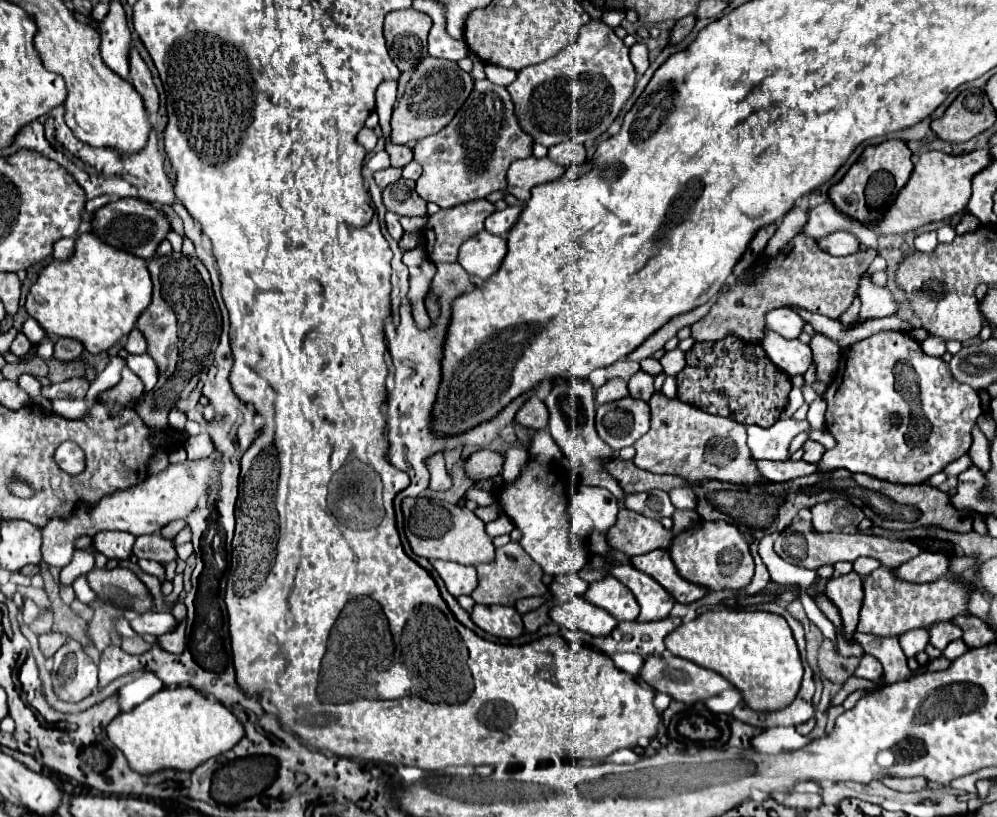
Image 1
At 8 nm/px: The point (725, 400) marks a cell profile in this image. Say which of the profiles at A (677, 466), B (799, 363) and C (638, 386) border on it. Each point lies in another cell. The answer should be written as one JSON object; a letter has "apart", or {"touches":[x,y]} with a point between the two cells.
{"A":{"touches":[711,413]},"B":{"touches":[773,363]},"C":"apart"}

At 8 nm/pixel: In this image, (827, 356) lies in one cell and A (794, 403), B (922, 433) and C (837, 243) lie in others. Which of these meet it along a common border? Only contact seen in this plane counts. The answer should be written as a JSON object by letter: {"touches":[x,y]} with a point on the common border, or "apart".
{"A":{"touches":[802,394]},"B":{"touches":[837,368]},"C":"apart"}

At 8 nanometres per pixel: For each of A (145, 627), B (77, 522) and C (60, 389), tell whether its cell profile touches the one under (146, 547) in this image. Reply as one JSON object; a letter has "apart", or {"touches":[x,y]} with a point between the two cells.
{"A":"apart","B":{"touches":[148,533]},"C":"apart"}

